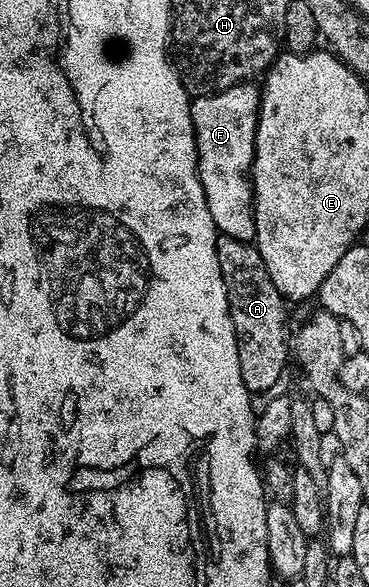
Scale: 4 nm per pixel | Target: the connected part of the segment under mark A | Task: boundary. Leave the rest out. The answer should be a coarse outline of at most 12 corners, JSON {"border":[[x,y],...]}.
{"border":[[255,243],[216,253],[249,394],[290,364],[289,305]]}

